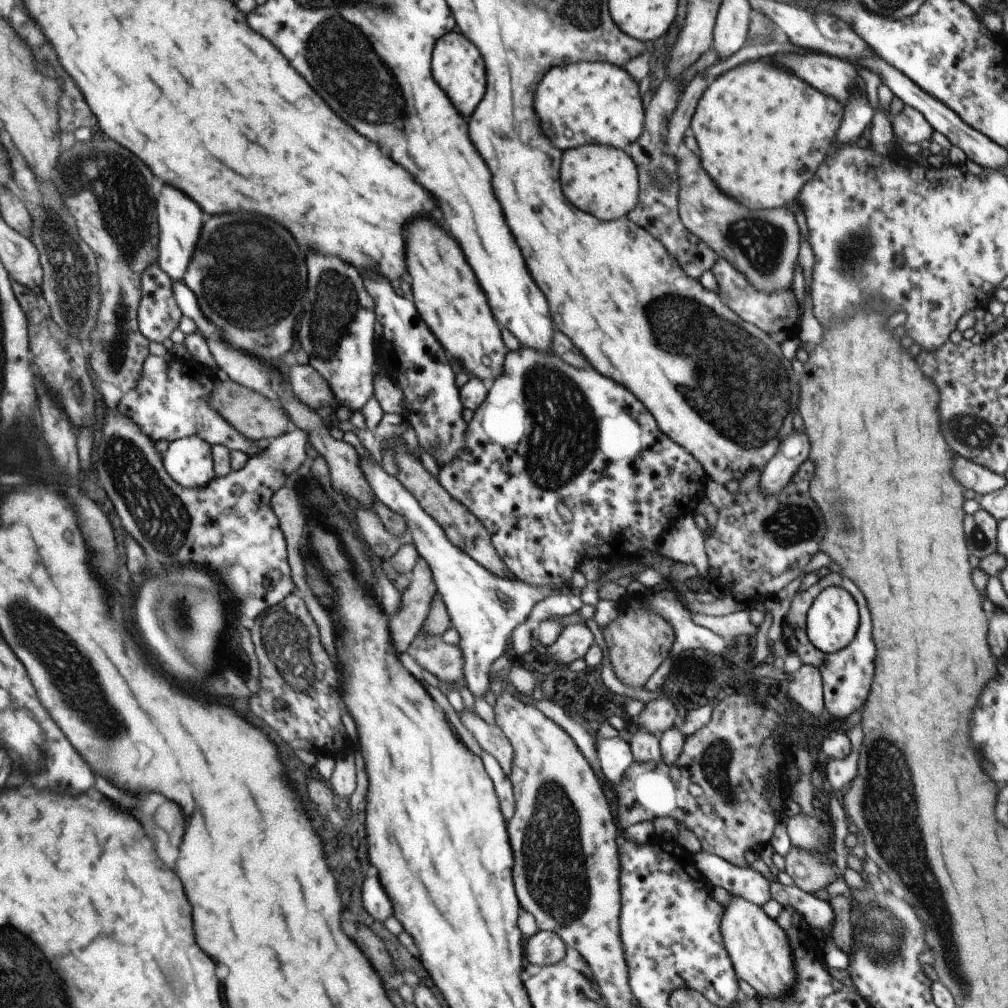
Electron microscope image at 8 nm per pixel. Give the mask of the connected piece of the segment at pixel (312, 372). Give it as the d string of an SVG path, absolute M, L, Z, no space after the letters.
M296 363L290 366L289 383L297 397L315 411L321 411L323 404L338 407L338 402L327 383L327 378L322 378L311 364Z

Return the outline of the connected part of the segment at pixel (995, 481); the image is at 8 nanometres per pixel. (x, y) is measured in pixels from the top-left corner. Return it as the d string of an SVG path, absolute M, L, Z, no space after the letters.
M955 453L952 458L951 476L960 486L976 493L977 497L1001 489L1007 482L1003 474L989 471L986 467L963 459L961 455Z

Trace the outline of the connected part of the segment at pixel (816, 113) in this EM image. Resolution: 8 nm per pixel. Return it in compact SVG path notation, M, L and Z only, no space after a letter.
M758 59L739 64L709 81L691 116L690 129L697 141L702 170L721 192L752 210L775 209L793 202L803 182L822 165L844 112L844 106L831 95L817 92L809 83L769 60Z

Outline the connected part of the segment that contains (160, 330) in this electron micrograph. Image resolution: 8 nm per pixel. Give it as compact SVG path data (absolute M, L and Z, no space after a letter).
M159 260L147 268L142 276L141 305L138 319L141 332L150 340L163 342L177 329L183 311L173 292L174 280L161 268Z

